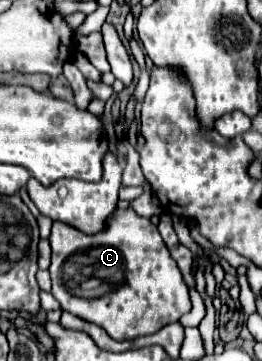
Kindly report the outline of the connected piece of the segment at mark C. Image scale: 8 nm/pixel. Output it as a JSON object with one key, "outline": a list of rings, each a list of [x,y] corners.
{"outline":[[[132,208],[114,210],[106,218],[106,230],[82,234],[80,230],[54,222],[52,246],[52,294],[62,310],[104,328],[114,340],[134,340],[158,332],[170,322],[190,312],[192,302],[182,274],[168,254],[158,228]]]}

